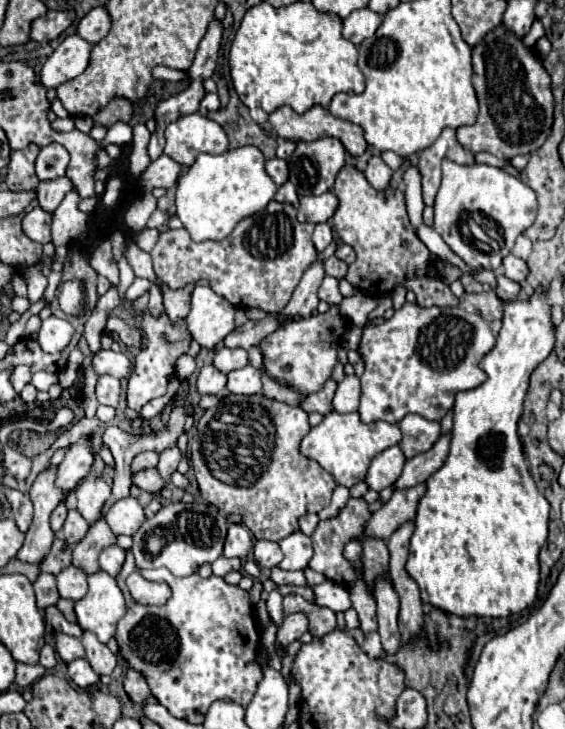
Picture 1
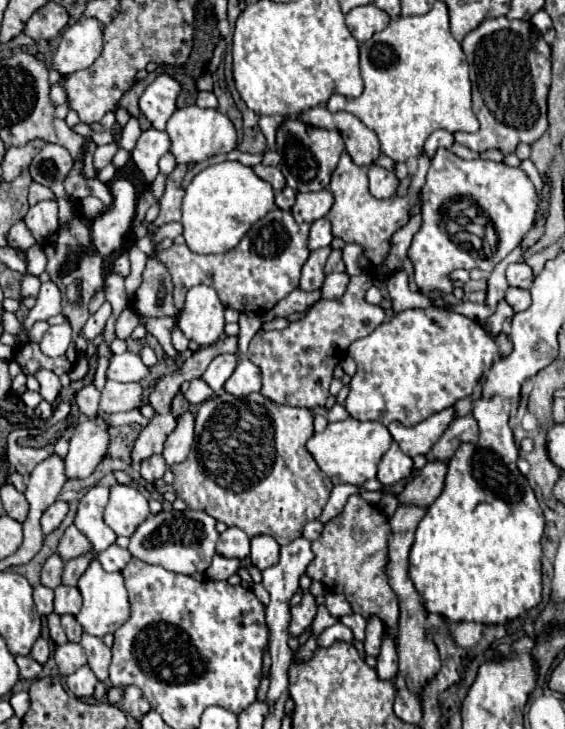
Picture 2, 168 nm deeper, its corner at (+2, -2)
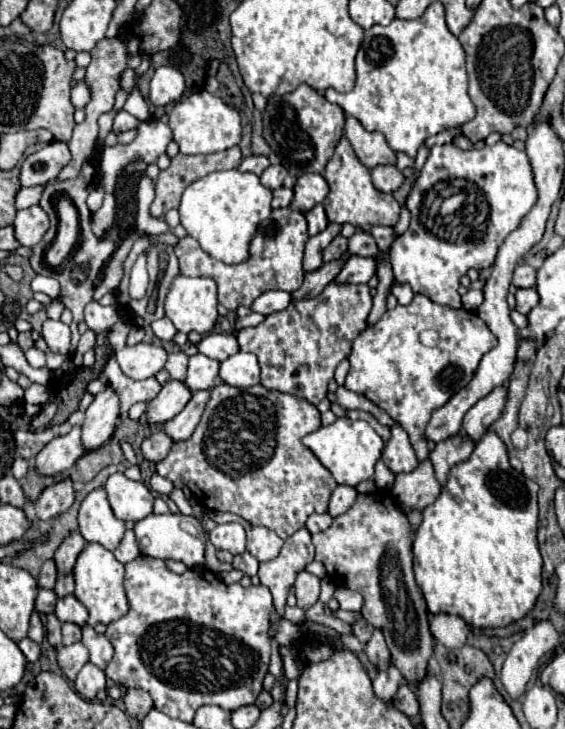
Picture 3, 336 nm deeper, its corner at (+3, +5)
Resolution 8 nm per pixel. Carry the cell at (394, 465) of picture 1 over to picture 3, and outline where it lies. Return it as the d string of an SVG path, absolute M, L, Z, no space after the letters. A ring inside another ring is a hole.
M400 425L392 427L392 437L382 453L382 459L388 465L388 469L394 473L406 473L418 467L418 459L410 445L408 433Z

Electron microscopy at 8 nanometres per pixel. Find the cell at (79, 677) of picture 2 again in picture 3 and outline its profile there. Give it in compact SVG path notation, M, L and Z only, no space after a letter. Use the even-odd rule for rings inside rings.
M86 663L74 681L76 691L86 699L96 699L96 693L106 687L106 675L92 663Z

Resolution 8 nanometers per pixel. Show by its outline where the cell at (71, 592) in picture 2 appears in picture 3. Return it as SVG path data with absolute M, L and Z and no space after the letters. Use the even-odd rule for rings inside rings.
M70 595L70 597L58 599L56 617L62 623L74 623L78 627L84 627L86 621L88 621L88 609L74 595Z

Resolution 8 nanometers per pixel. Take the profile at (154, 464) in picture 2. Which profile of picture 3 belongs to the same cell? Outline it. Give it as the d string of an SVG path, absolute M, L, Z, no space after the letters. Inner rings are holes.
M154 431L152 435L148 435L146 439L144 439L144 443L142 443L142 453L144 453L144 457L148 459L148 461L154 461L154 463L158 463L158 461L162 461L168 453L170 453L170 449L172 449L172 439L166 435L166 431Z

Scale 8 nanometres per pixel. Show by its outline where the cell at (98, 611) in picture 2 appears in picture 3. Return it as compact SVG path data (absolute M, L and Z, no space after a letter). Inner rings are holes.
M88 543L82 553L78 555L78 561L74 565L74 579L76 579L76 599L88 609L90 619L88 625L96 623L112 623L118 617L128 613L128 599L124 593L124 565L112 555L112 551L104 549L100 543Z

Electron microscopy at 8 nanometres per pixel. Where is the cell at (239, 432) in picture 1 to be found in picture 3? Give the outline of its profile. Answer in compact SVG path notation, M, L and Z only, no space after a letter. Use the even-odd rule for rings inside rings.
M220 383L212 389L212 397L204 409L196 431L186 439L174 443L170 455L156 463L156 473L170 479L176 487L186 487L192 497L208 511L228 511L252 525L272 529L280 539L304 527L312 513L326 513L336 481L332 473L316 459L316 455L302 445L302 437L320 427L320 411L306 399L254 385L238 389Z

